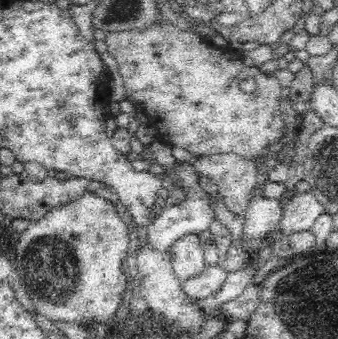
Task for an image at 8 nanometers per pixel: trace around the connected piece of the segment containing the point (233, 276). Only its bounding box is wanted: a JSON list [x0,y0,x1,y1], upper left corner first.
[192,262,260,309]

